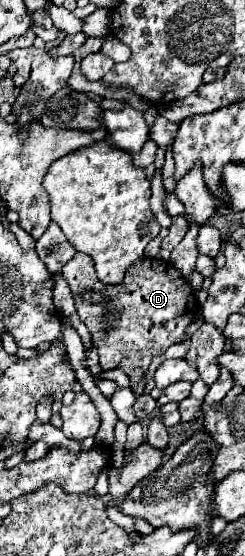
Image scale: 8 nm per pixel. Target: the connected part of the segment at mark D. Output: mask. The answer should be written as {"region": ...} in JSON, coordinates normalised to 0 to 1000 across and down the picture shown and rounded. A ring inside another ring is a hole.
{"region":[[[314,453],[249,486],[273,504],[314,565],[363,590],[380,619],[404,629],[404,655],[420,665],[494,662],[535,680],[535,701],[567,712],[584,705],[584,673],[600,669],[616,644],[673,637],[682,626],[731,615],[755,590],[804,568],[804,543],[788,540],[788,518],[690,471],[649,464],[567,464],[527,478],[494,511],[420,511],[380,482],[380,468]]]}

